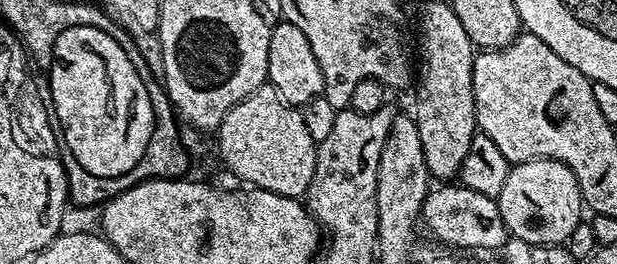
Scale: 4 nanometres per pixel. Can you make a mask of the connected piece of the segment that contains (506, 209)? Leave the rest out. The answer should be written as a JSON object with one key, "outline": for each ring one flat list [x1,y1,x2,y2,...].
{"outline":[[532,158,510,165,509,173,504,175,502,182,505,183,502,184,501,191,496,191,495,194,499,216,503,216,503,224,507,224,510,235,514,239,526,242,526,247,560,246,568,243,571,232,575,232,575,228,583,221,583,203,575,172,571,172,571,168,567,168,567,164,559,160]]}

